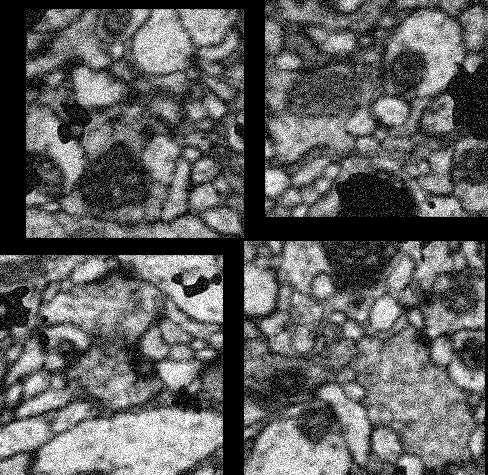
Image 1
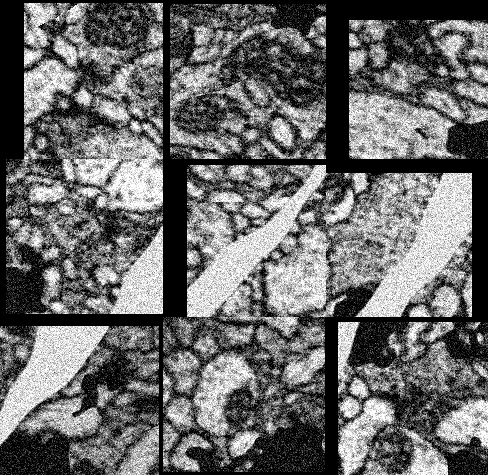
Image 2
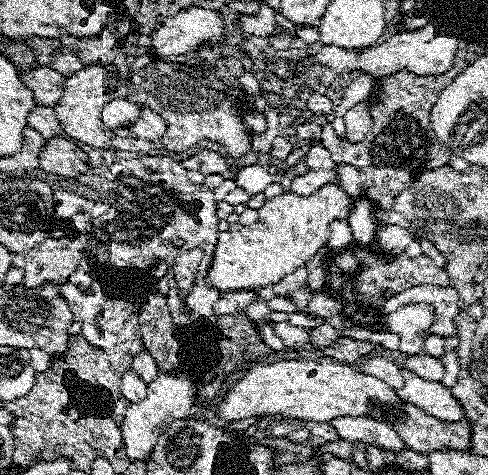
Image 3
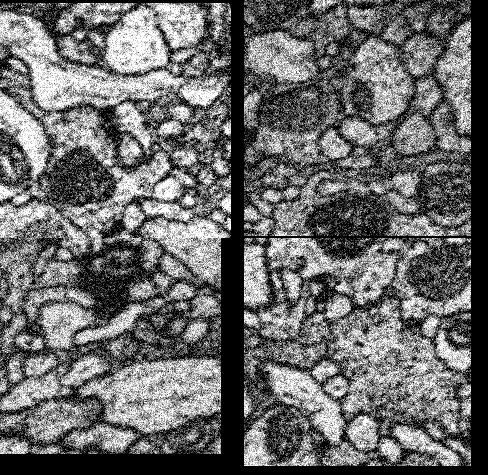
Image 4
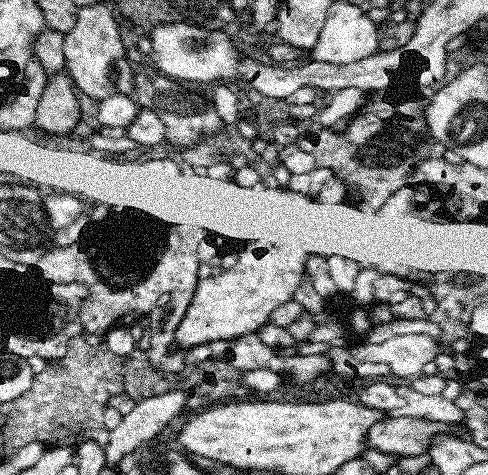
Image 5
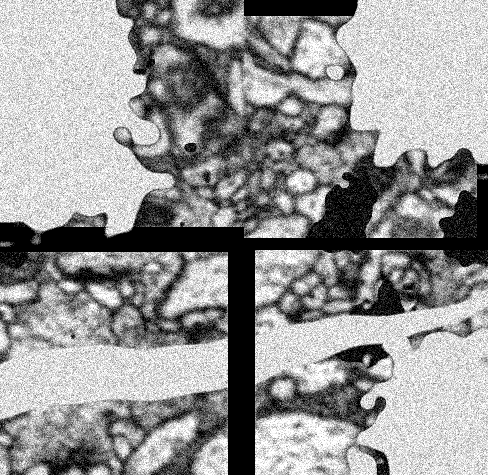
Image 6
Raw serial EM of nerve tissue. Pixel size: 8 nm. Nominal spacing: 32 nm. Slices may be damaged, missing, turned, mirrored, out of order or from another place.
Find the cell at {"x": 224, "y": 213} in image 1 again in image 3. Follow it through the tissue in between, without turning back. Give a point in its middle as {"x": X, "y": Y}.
{"x": 308, "y": 183}

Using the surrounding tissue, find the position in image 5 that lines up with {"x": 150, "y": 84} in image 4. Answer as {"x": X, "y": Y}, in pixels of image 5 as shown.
{"x": 329, "y": 73}

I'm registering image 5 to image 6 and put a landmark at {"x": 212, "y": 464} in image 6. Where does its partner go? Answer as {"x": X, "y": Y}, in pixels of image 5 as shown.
{"x": 201, "y": 437}

